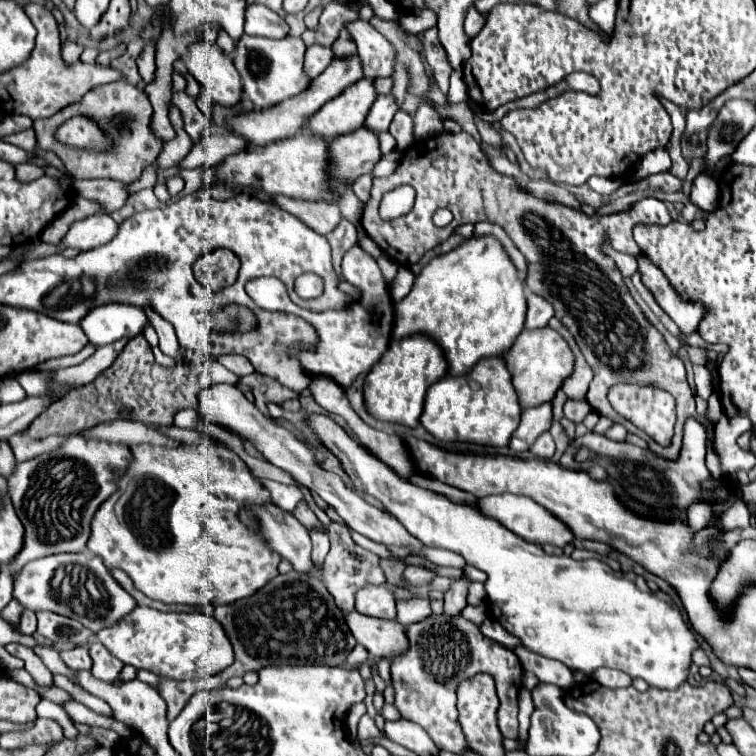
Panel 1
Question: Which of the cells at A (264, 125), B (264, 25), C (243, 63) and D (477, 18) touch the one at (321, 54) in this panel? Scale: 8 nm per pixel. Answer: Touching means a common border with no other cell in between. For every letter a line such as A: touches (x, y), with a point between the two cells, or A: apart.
A: touches (324, 70)
B: apart
C: touches (304, 65)
D: apart

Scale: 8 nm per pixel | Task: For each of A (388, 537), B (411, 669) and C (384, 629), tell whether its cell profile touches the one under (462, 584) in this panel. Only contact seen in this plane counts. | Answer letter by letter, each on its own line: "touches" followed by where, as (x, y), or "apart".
A: apart
B: touches (451, 615)
C: apart

